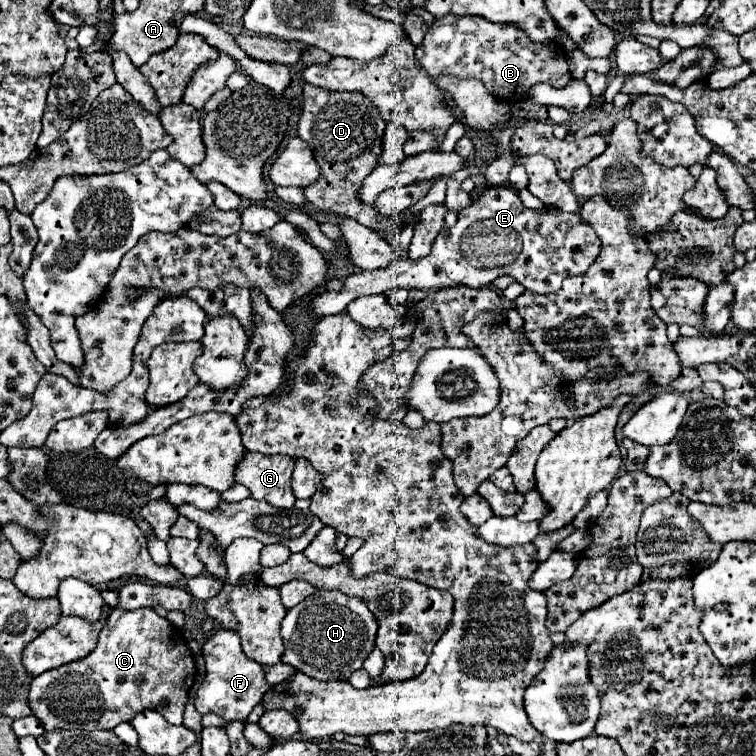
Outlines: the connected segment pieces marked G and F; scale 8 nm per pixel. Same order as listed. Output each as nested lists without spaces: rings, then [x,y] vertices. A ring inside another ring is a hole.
[[[245,452],[245,458],[241,458],[237,464],[235,482],[247,486],[255,500],[265,500],[277,508],[293,508],[293,466],[295,458],[285,454],[265,456],[257,452]]]
[[[217,630],[213,636],[209,636],[203,642],[203,658],[207,662],[207,674],[205,682],[197,692],[195,698],[195,708],[199,714],[219,714],[225,720],[241,720],[245,722],[249,712],[261,702],[263,694],[271,688],[265,682],[265,672],[263,666],[247,658],[241,650],[239,638],[231,630]]]

